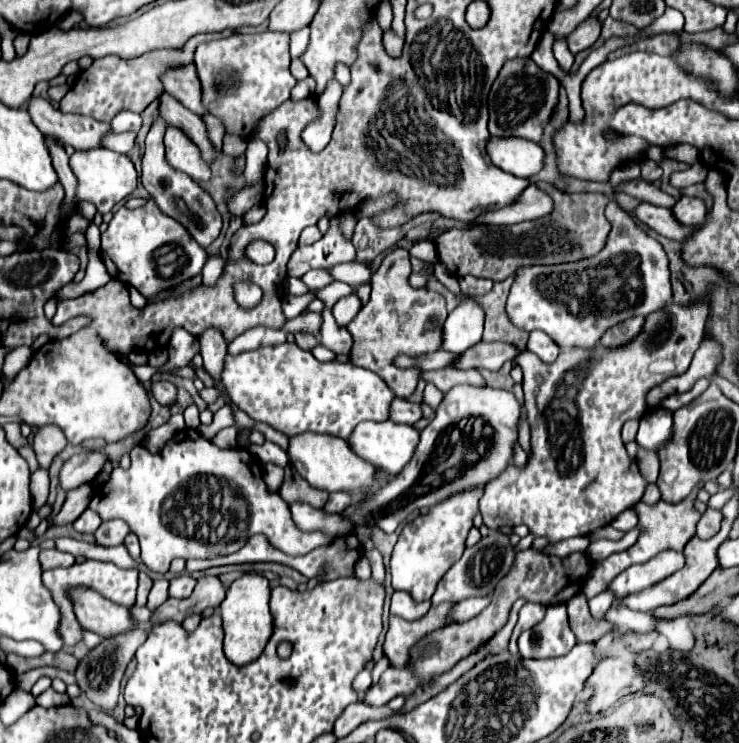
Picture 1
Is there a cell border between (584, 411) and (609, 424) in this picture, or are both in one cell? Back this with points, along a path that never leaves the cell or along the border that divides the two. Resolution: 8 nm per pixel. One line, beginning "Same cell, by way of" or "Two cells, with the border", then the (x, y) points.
Same cell, by way of (590, 421)

